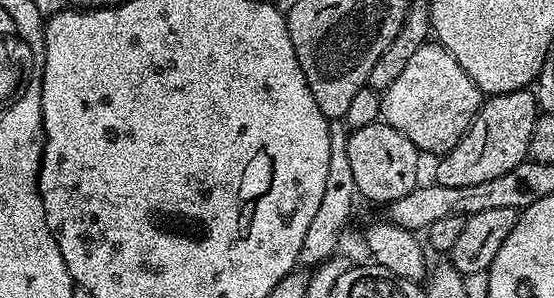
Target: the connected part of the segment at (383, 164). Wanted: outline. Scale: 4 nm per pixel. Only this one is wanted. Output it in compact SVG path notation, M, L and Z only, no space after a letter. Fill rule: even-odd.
M381 119L367 123L367 127L354 129L348 135L350 137L344 142L347 158L351 163L354 187L362 198L365 196L369 201L388 203L403 199L403 195L417 188L417 168L420 167L422 158L415 143L411 143L407 135L395 131L395 127L386 125Z

